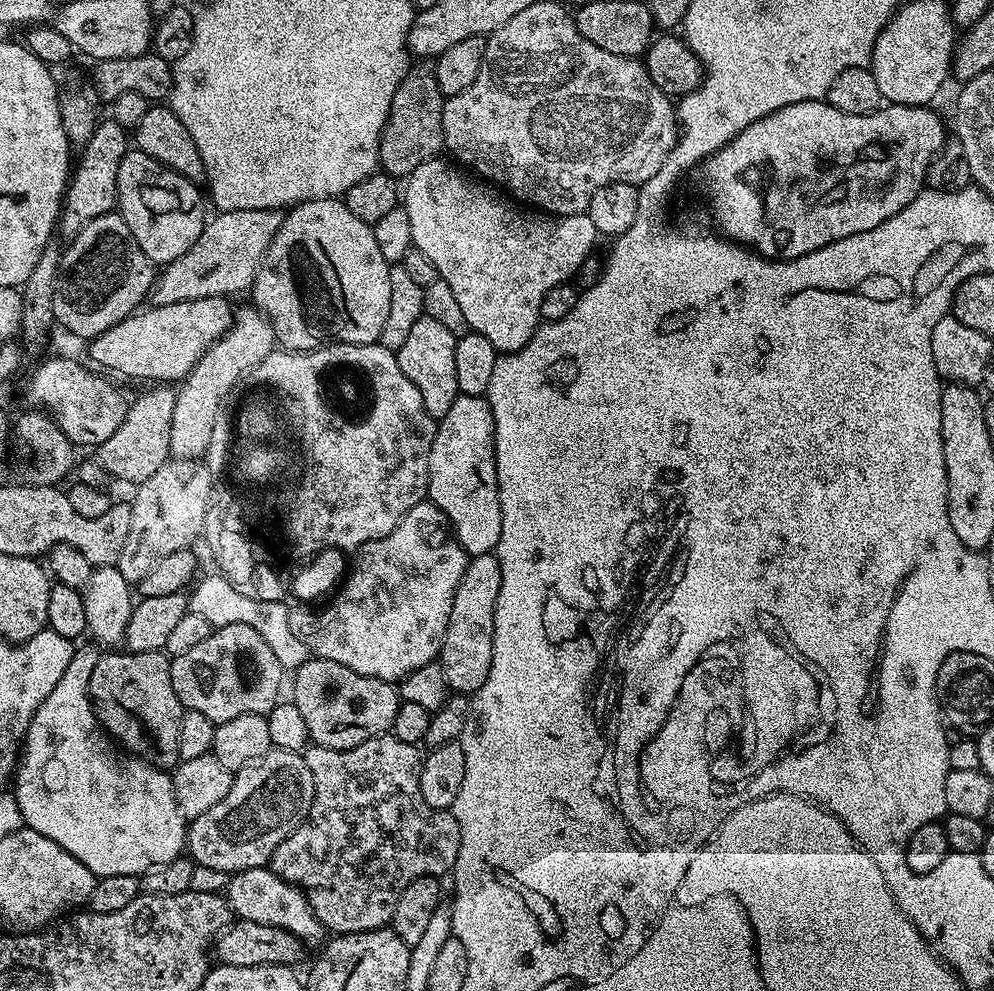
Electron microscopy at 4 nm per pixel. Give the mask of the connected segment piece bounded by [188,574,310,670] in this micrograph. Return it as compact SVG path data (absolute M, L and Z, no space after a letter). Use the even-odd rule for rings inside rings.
M219 574L203 576L195 581L191 589L188 611L202 614L202 618L206 618L206 622L210 622L213 629L241 624L250 626L250 630L258 630L258 634L262 634L262 639L270 645L270 650L274 650L274 658L278 658L278 662L286 670L300 668L308 661L310 653L306 642L299 640L290 627L290 608L287 603L278 600L262 602L258 598L246 598L246 594L238 594L238 590L230 586L226 577Z

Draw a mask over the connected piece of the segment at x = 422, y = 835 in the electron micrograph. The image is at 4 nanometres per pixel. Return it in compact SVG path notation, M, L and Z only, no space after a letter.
M375 736L362 746L346 750L309 746L302 755L310 774L314 774L314 802L308 819L290 838L274 850L270 867L278 878L300 888L306 894L314 914L332 934L369 932L389 927L394 918L394 906L402 898L402 890L414 878L451 873L458 858L460 823L451 811L426 806L420 785L421 749L402 742L396 736Z

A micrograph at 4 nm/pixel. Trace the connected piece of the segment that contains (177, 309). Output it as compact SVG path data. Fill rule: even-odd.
M215 296L214 298L198 298L194 302L174 302L145 307L143 310L133 312L122 322L110 326L110 330L94 337L87 345L88 356L97 369L107 370L109 373L121 372L122 375L133 376L136 380L152 380L148 382L179 382L202 358L202 354L210 350L212 343L222 338L224 333L231 328L234 308L233 305L228 304L231 303L225 297Z

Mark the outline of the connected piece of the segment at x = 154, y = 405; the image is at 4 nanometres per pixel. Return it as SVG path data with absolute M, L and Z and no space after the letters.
M152 386L149 392L133 399L128 406L126 418L122 418L122 426L118 426L111 438L106 438L99 448L95 449L94 459L108 471L113 481L125 480L131 486L139 486L155 474L163 464L169 463L170 422L174 422L174 402L176 388L172 386Z

